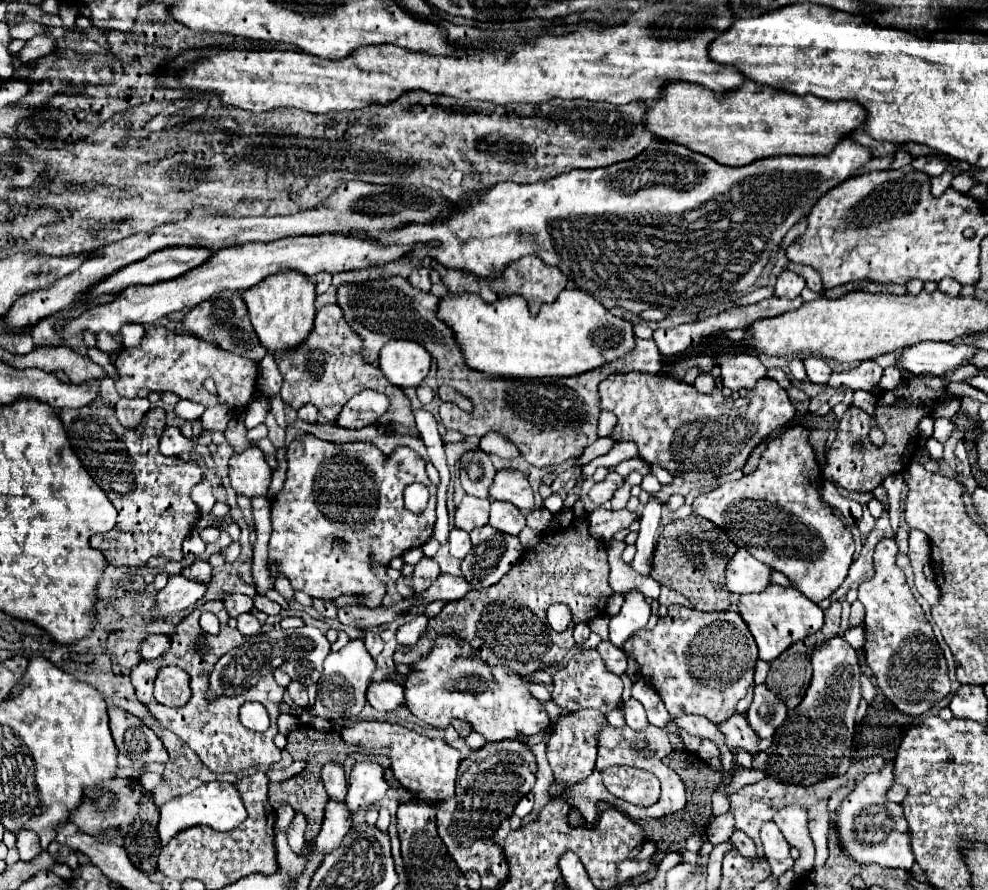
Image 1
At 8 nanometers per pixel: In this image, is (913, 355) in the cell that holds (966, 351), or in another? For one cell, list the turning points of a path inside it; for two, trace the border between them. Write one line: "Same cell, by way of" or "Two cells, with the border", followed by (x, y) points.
Same cell, by way of (960, 354)

